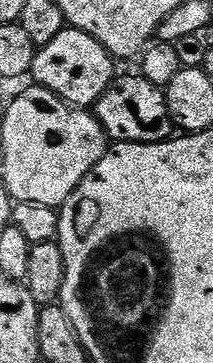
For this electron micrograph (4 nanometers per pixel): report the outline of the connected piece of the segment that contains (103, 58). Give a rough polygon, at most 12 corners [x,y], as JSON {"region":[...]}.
{"region":[[87,31],[40,46],[31,81],[92,110],[118,62]]}

